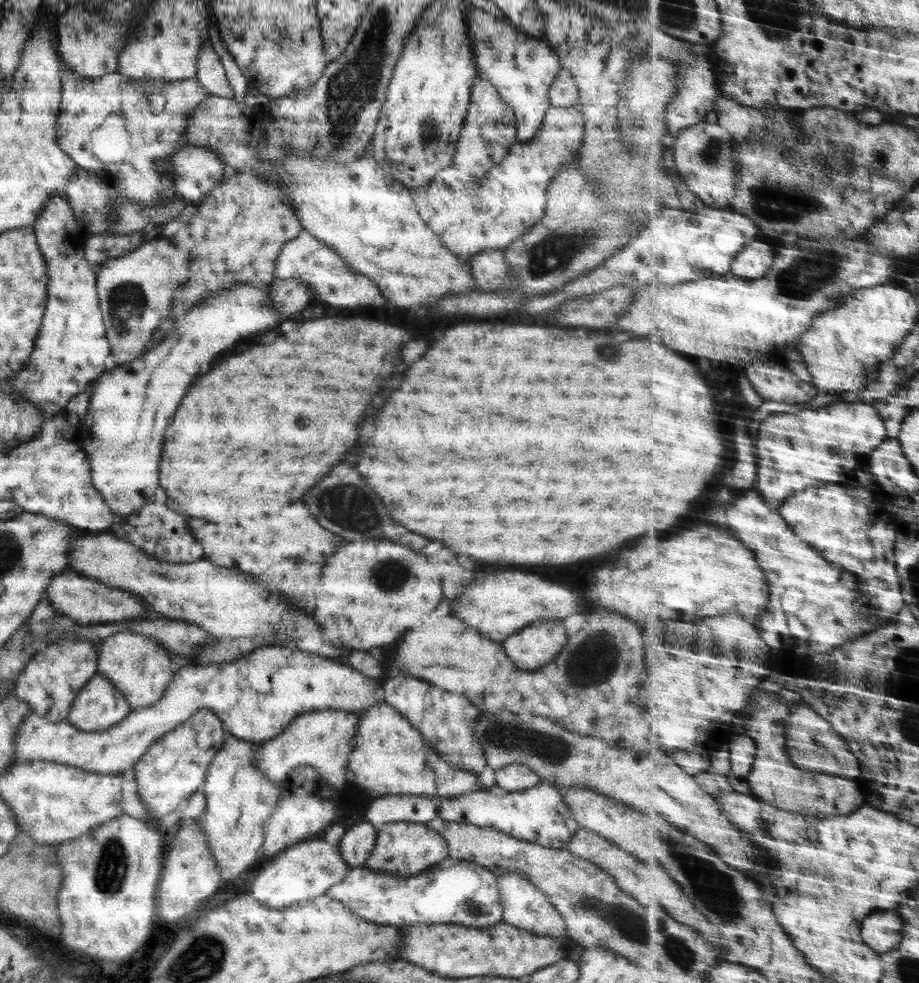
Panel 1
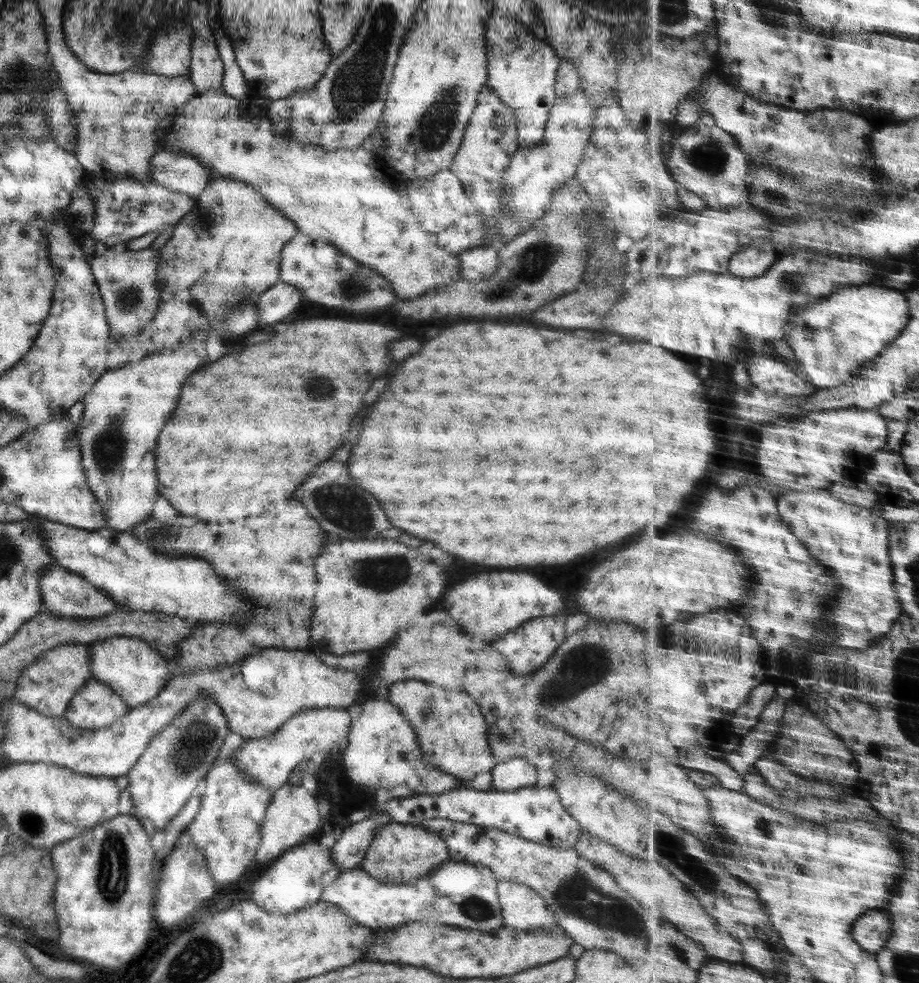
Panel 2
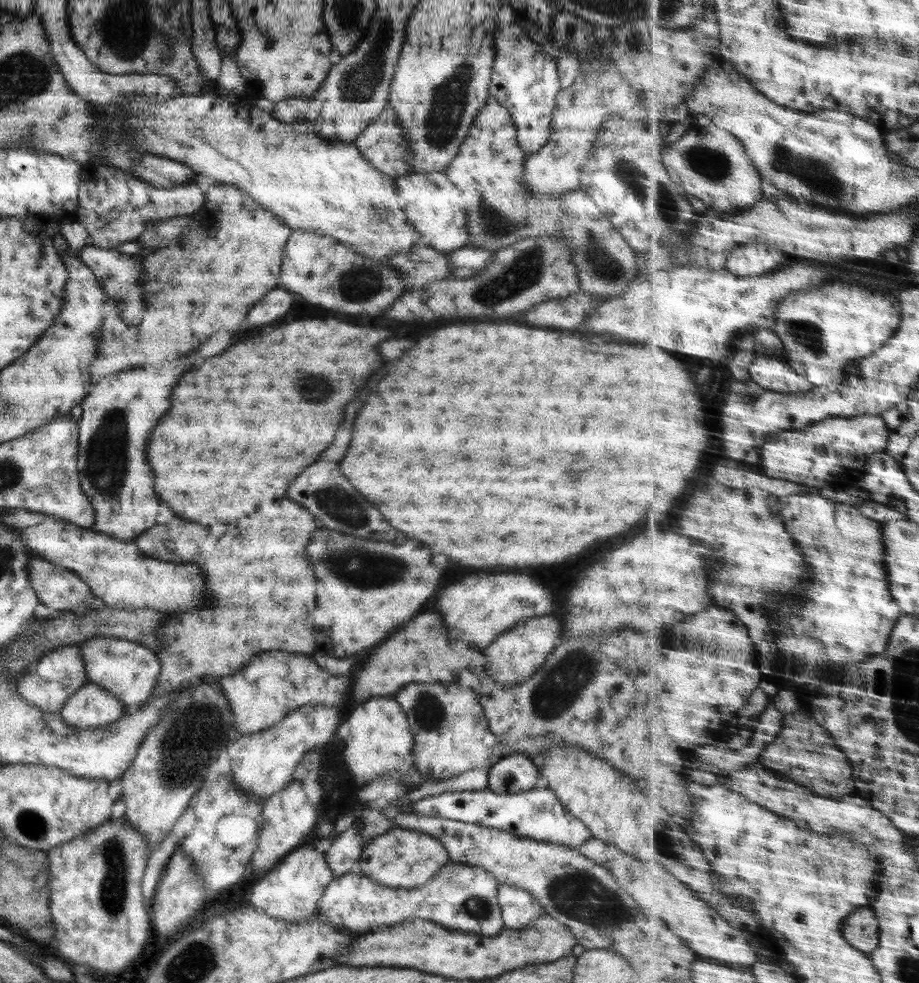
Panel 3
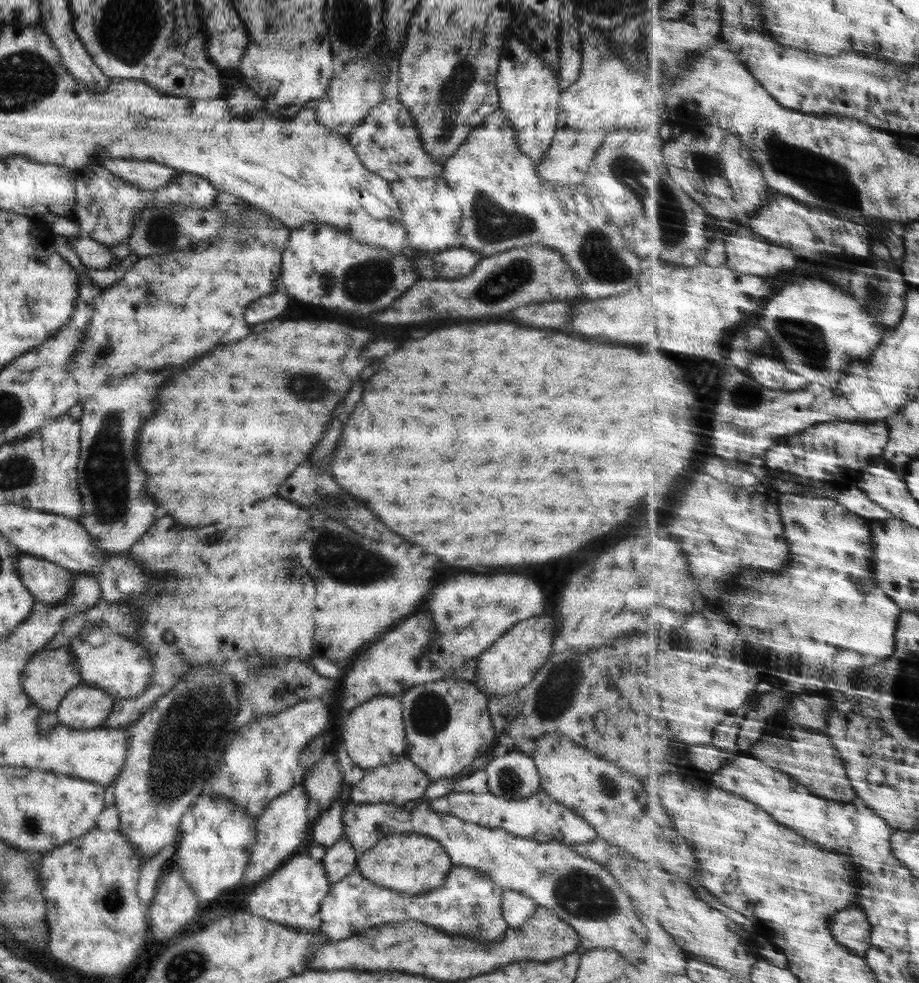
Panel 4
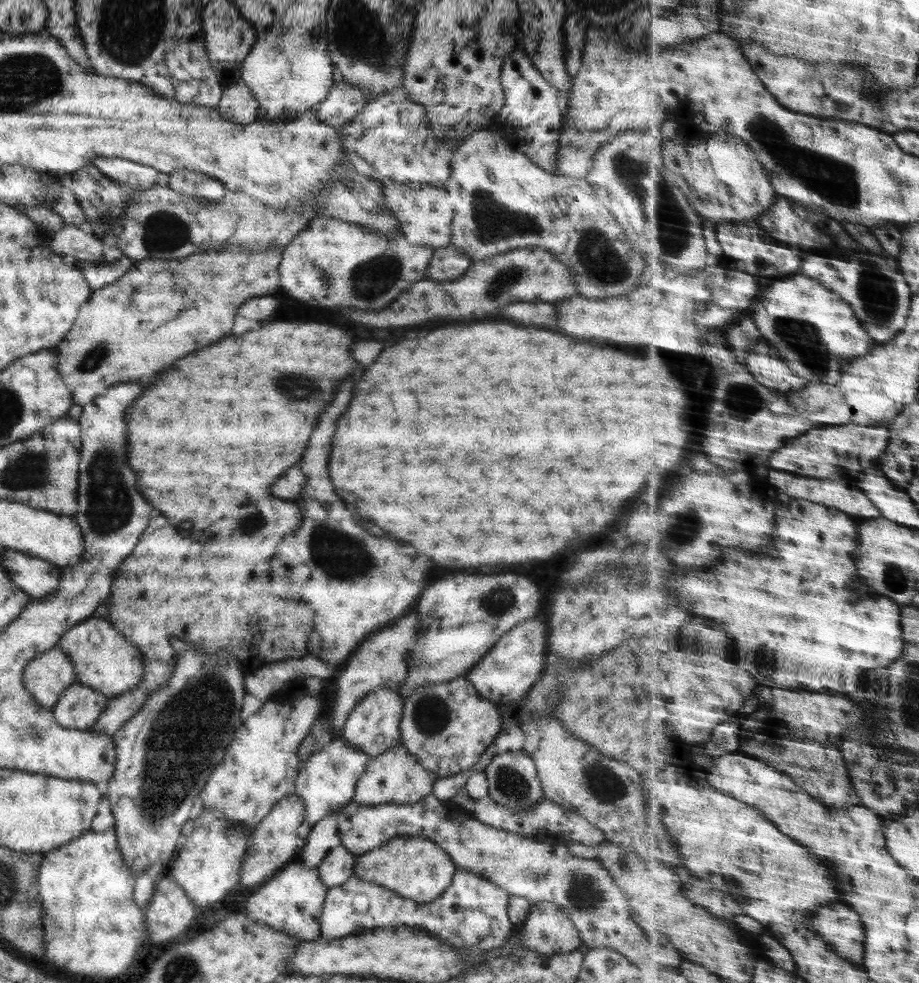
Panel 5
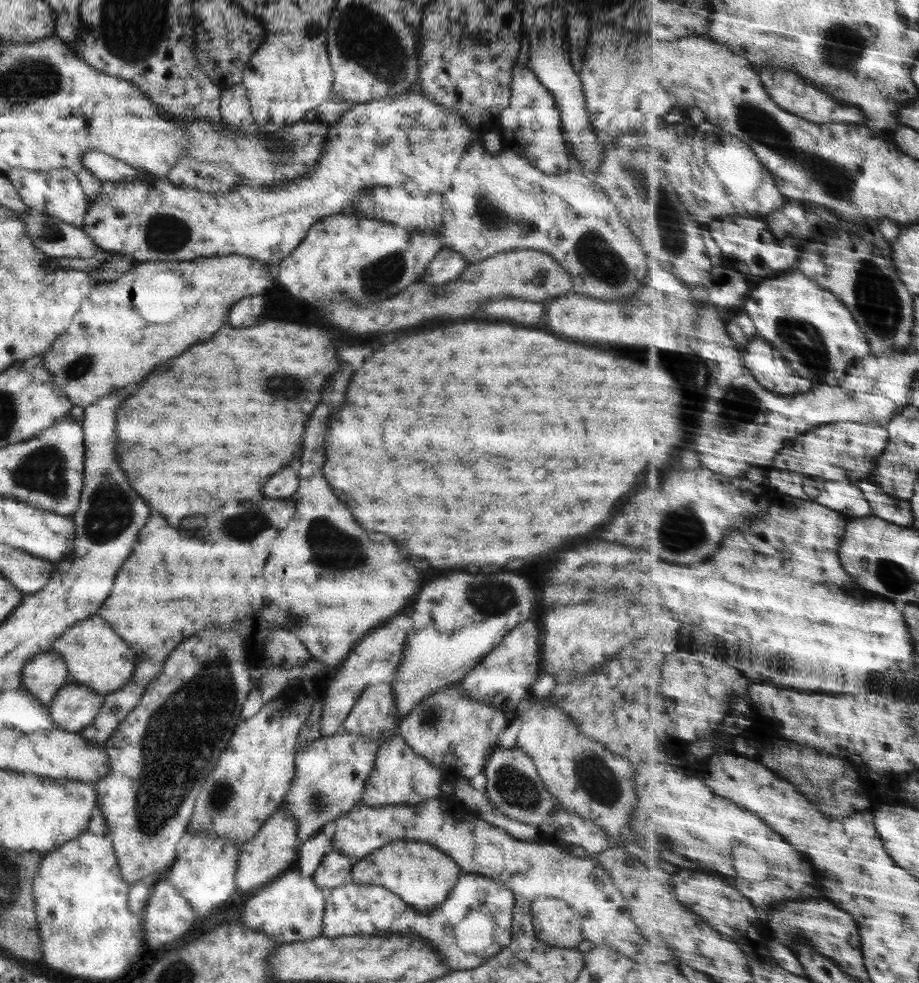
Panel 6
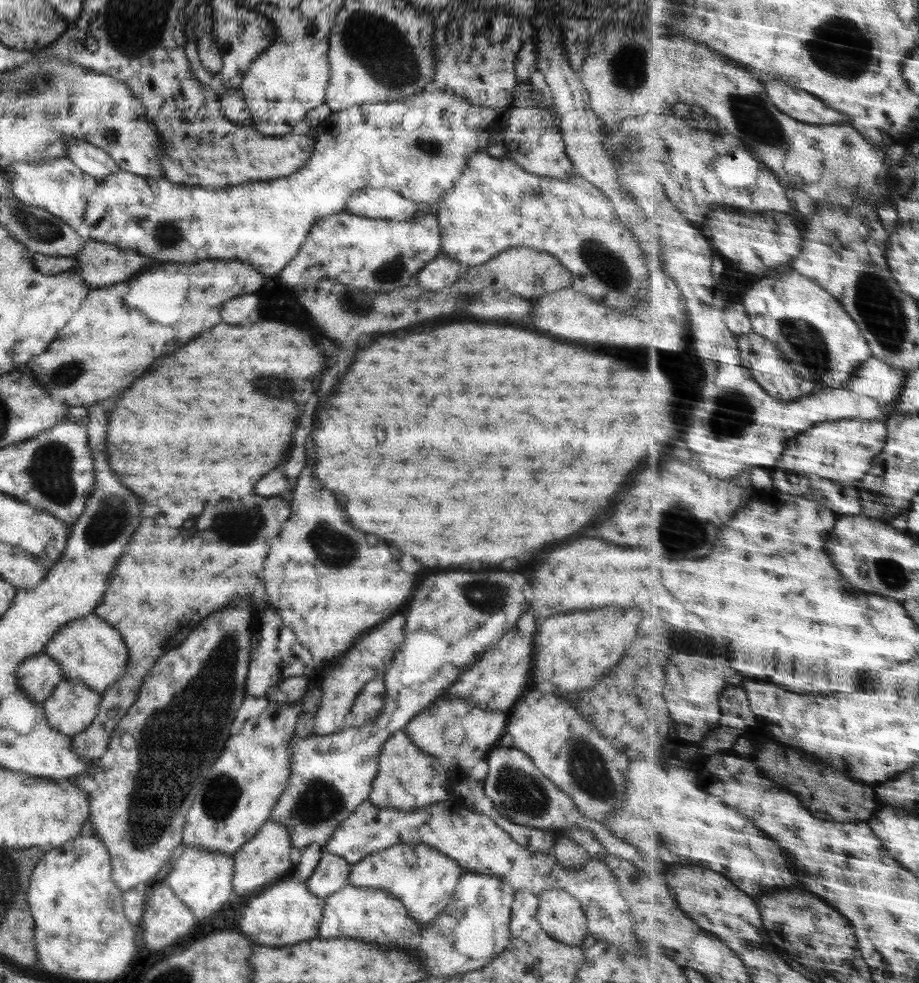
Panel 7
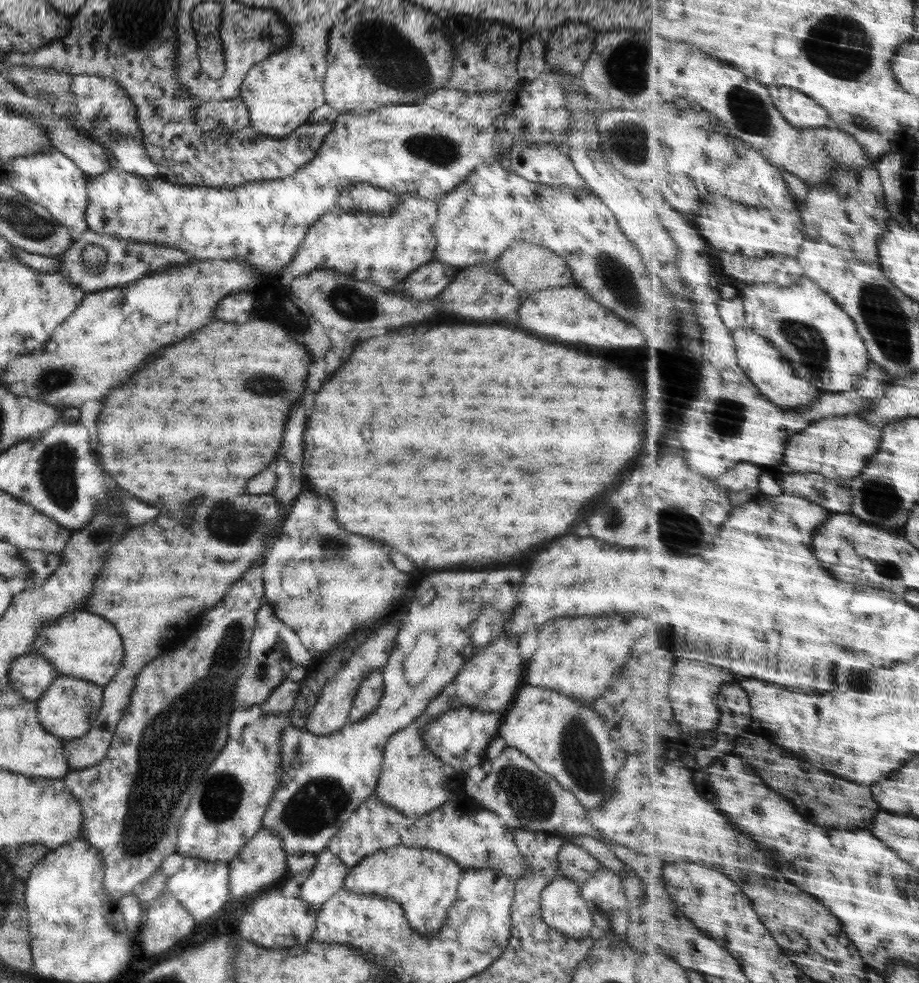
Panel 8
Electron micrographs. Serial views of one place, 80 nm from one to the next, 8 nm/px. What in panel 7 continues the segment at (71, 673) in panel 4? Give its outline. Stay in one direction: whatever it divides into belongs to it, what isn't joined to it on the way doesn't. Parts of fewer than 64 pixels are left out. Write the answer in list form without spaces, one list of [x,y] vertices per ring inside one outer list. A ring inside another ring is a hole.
[[[44,652],[27,657],[18,665],[15,680],[20,691],[40,703],[45,700],[59,680],[64,678],[57,663]]]

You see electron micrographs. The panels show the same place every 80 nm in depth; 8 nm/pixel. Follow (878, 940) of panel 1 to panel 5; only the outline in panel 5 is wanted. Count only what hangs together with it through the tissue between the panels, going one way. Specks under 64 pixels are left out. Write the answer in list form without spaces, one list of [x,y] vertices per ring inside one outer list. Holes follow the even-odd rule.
[[[843,904],[823,906],[817,914],[810,918],[812,927],[826,940],[826,943],[843,958],[865,967],[865,939],[863,922],[857,912]],[[859,924],[859,928],[857,928]]]

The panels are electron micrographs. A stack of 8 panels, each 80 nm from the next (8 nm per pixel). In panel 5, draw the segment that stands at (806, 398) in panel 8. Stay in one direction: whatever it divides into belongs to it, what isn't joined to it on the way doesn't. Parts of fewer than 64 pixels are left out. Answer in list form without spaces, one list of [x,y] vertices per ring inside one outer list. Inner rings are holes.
[[[758,342],[755,348],[753,348],[753,352],[750,352],[749,356],[745,359],[746,365],[753,373],[753,376],[756,377],[757,383],[781,392],[787,392],[787,390],[799,391],[799,388],[809,386],[809,382],[806,378],[799,376],[795,371],[789,368],[788,364],[785,364],[785,361],[779,356],[769,356],[767,353],[768,350],[771,350],[768,342]]]

